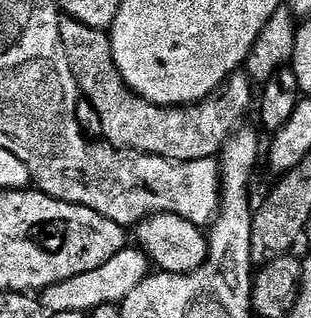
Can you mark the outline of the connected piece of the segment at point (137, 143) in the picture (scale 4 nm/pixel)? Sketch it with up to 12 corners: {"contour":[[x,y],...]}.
{"contour":[[59,23],[102,140],[170,161],[222,154],[253,105],[246,72],[195,105],[132,93],[111,38]]}

